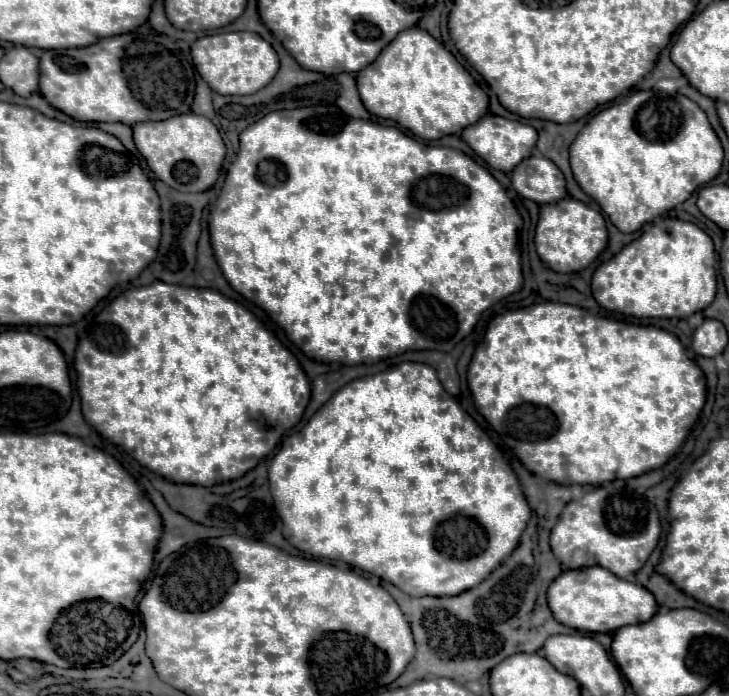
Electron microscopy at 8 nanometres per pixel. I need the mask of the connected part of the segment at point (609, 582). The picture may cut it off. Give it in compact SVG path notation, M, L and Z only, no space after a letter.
M604 567L564 571L548 587L548 607L556 621L586 633L612 633L624 625L648 621L658 609L654 595L638 583L616 577Z

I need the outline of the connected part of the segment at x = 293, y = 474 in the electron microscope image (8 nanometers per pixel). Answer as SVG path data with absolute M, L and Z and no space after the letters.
M400 363L376 375L354 379L346 387L342 387L336 395L332 395L316 411L316 415L306 423L302 431L284 439L280 451L274 455L268 467L268 481L274 507L282 519L282 535L290 545L314 557L346 561L366 573L372 573L396 585L398 589L402 589L412 597L424 595L442 597L442 595L460 595L462 591L468 591L480 581L484 581L484 577L488 577L488 573L492 573L492 569L496 569L496 565L500 565L502 559L508 557L512 549L516 549L518 545L518 539L530 519L530 509L520 491L518 479L507 462L502 451L486 431L480 429L476 421L468 413L464 413L458 401L444 391L432 367L422 363Z

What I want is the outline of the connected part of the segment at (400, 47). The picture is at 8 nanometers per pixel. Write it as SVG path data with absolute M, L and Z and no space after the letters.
M418 27L400 33L380 57L356 75L364 107L382 119L392 119L422 139L458 135L488 111L488 97L472 75L428 31Z

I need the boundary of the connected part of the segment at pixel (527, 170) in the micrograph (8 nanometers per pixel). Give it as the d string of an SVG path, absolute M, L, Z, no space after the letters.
M528 157L510 175L512 189L538 205L560 201L566 197L562 171L546 157Z

